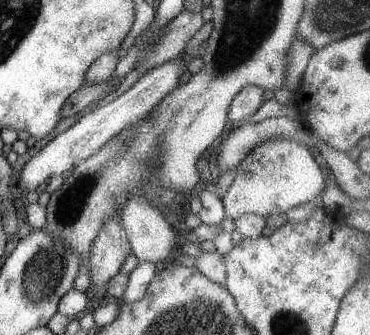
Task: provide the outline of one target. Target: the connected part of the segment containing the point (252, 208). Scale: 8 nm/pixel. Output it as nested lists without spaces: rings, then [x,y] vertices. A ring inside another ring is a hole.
[[[267,139],[250,152],[236,168],[235,178],[221,199],[224,218],[235,220],[243,213],[264,218],[276,211],[286,213],[296,205],[316,200],[324,187],[325,177],[304,144],[291,139]]]

